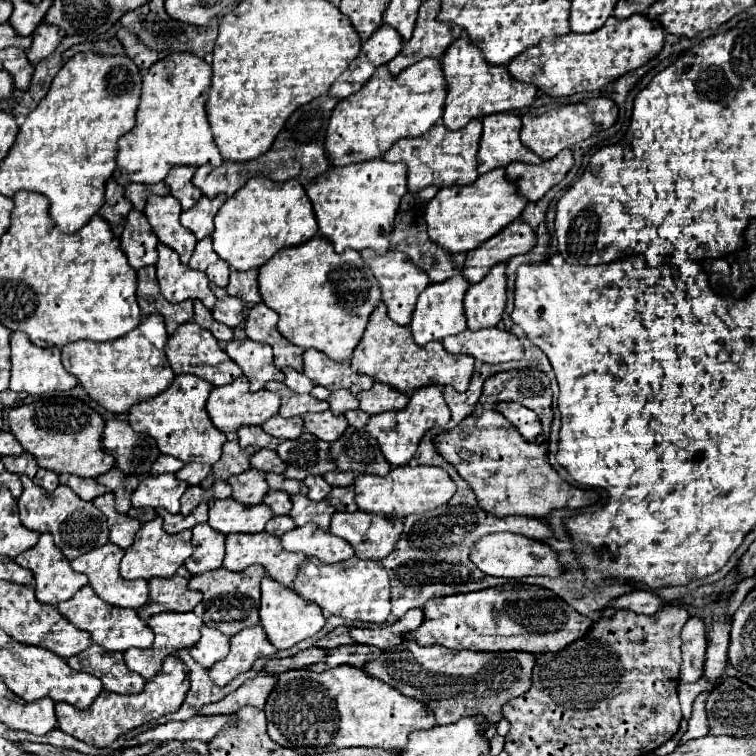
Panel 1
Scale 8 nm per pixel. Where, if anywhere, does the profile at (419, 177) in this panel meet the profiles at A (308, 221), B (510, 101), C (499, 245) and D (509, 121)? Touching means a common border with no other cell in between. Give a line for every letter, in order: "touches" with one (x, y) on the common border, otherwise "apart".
A: apart
B: touches (461, 127)
C: apart
D: touches (479, 147)

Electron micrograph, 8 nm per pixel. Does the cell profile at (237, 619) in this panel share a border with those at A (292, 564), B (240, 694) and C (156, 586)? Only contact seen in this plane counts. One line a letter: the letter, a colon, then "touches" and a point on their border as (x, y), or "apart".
A: touches (246, 568)
B: apart
C: touches (195, 590)

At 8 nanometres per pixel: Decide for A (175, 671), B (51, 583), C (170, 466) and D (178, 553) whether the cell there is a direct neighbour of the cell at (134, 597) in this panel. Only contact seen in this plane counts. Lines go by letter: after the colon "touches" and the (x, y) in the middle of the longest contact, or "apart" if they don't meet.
A: apart
B: touches (79, 572)
C: apart
D: touches (123, 576)

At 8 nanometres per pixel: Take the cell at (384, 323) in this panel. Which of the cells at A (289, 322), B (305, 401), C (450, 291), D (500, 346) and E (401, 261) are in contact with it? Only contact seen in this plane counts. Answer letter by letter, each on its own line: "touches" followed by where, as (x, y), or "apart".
A: touches (364, 330)
B: apart
C: touches (420, 344)
D: touches (456, 353)
E: touches (391, 318)

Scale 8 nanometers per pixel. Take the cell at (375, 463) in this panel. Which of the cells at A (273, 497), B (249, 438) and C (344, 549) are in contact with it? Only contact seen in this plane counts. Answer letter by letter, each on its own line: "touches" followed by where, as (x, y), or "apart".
A: apart
B: apart
C: apart

